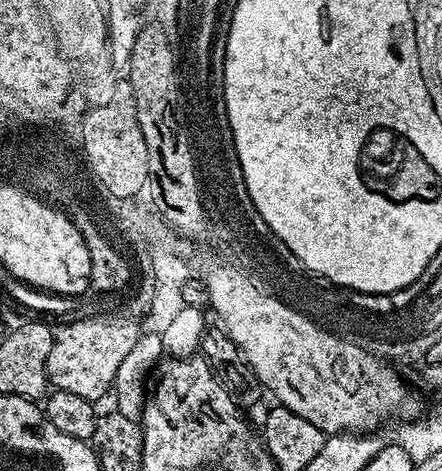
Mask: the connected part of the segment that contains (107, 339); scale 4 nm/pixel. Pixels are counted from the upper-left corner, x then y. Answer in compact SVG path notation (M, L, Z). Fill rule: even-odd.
M84 317L57 328L50 355L46 358L49 386L81 396L91 403L98 402L99 397L108 397L122 359L133 350L141 334L141 322L131 321L128 317Z

